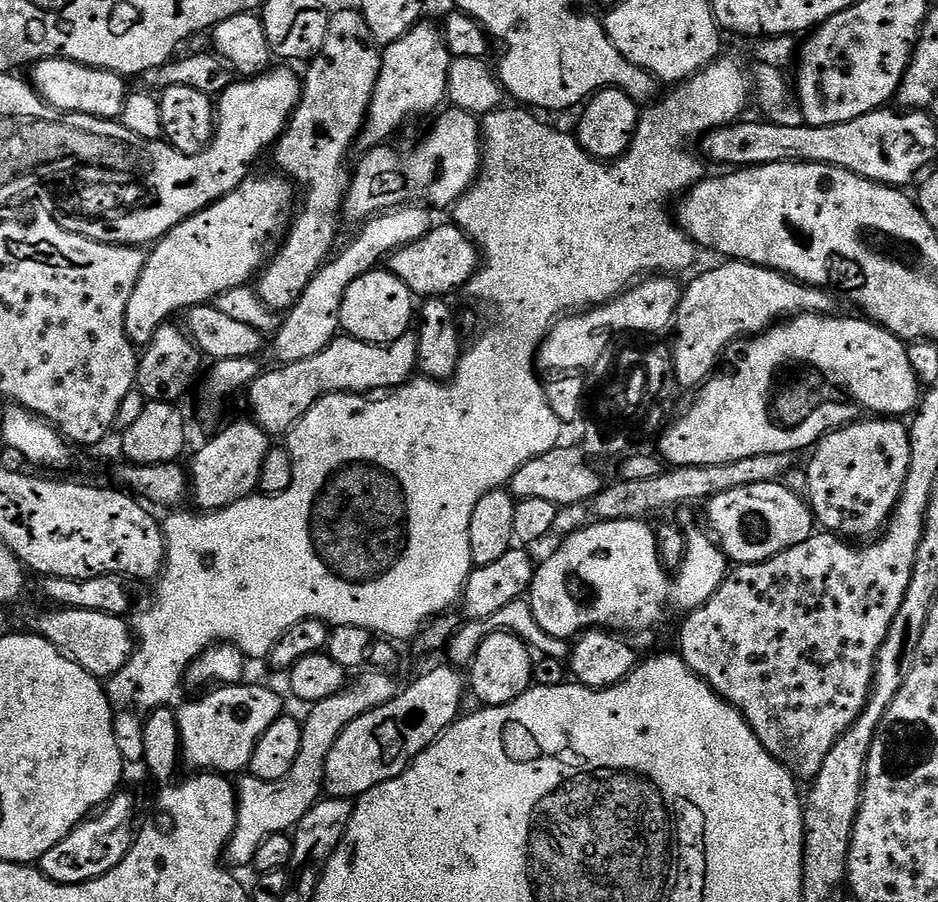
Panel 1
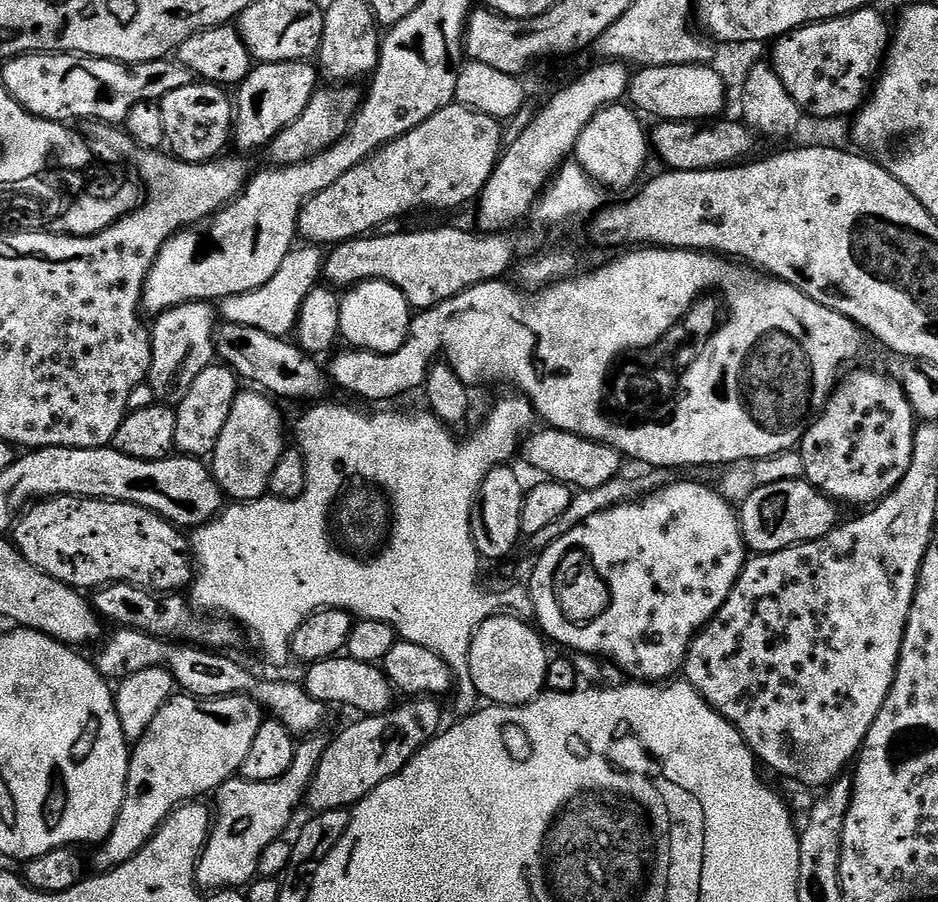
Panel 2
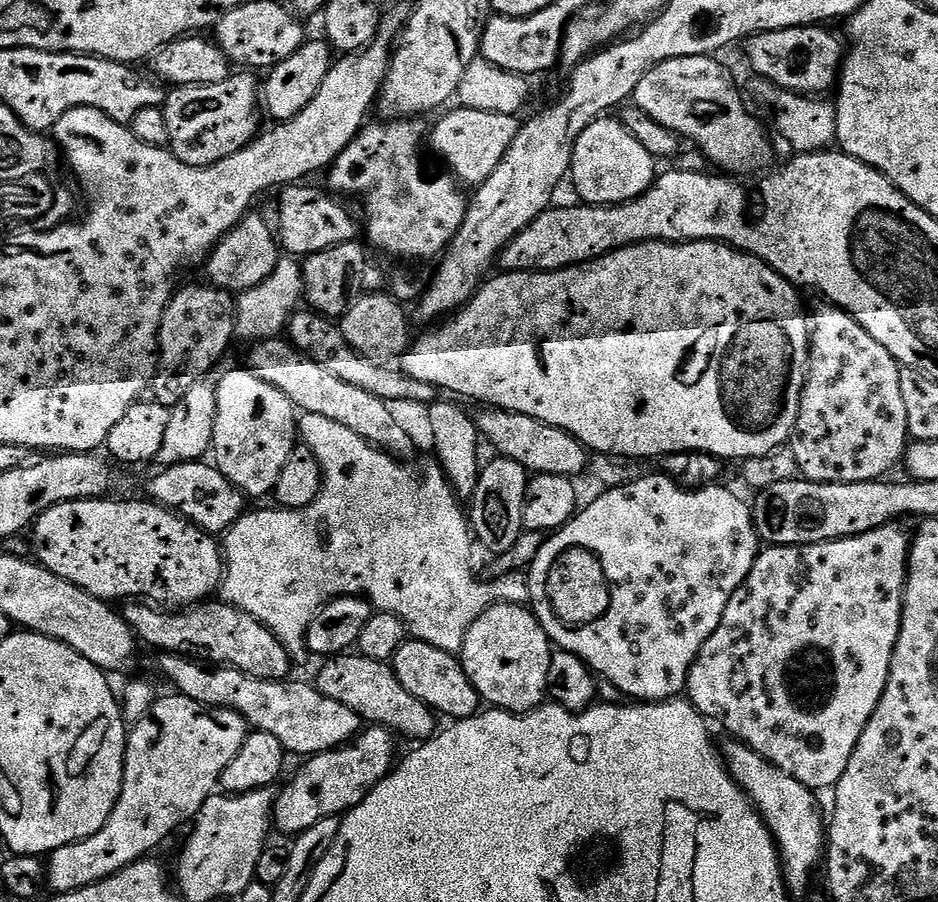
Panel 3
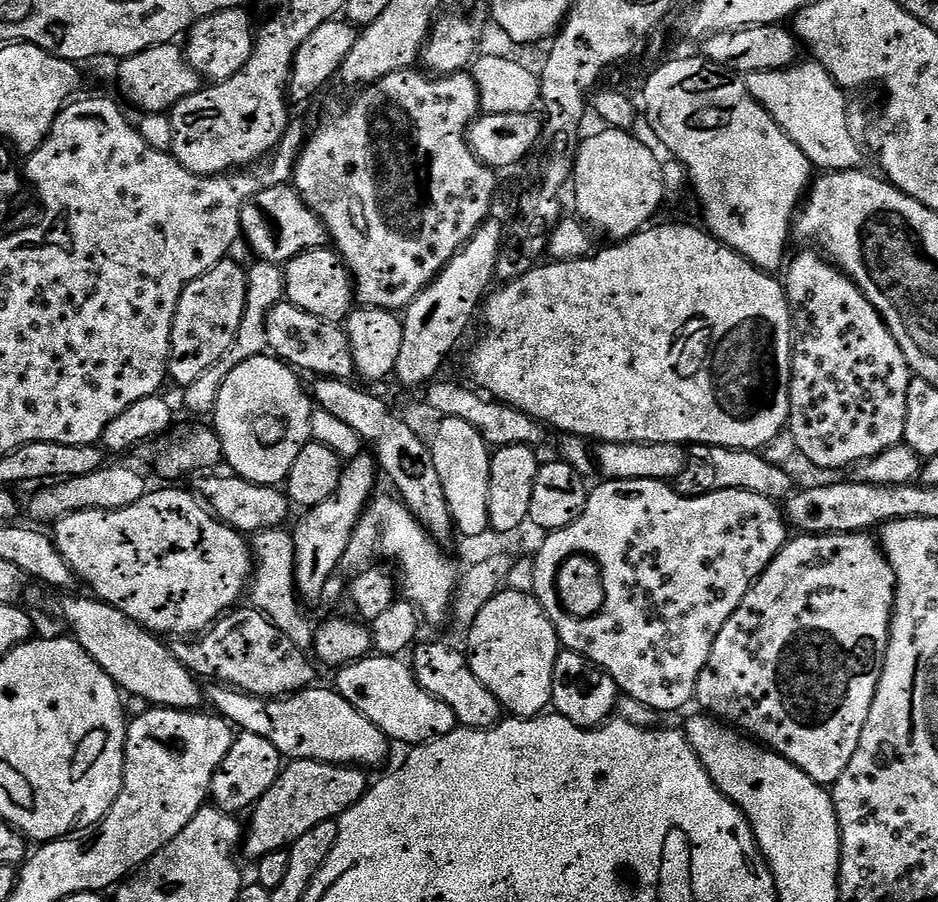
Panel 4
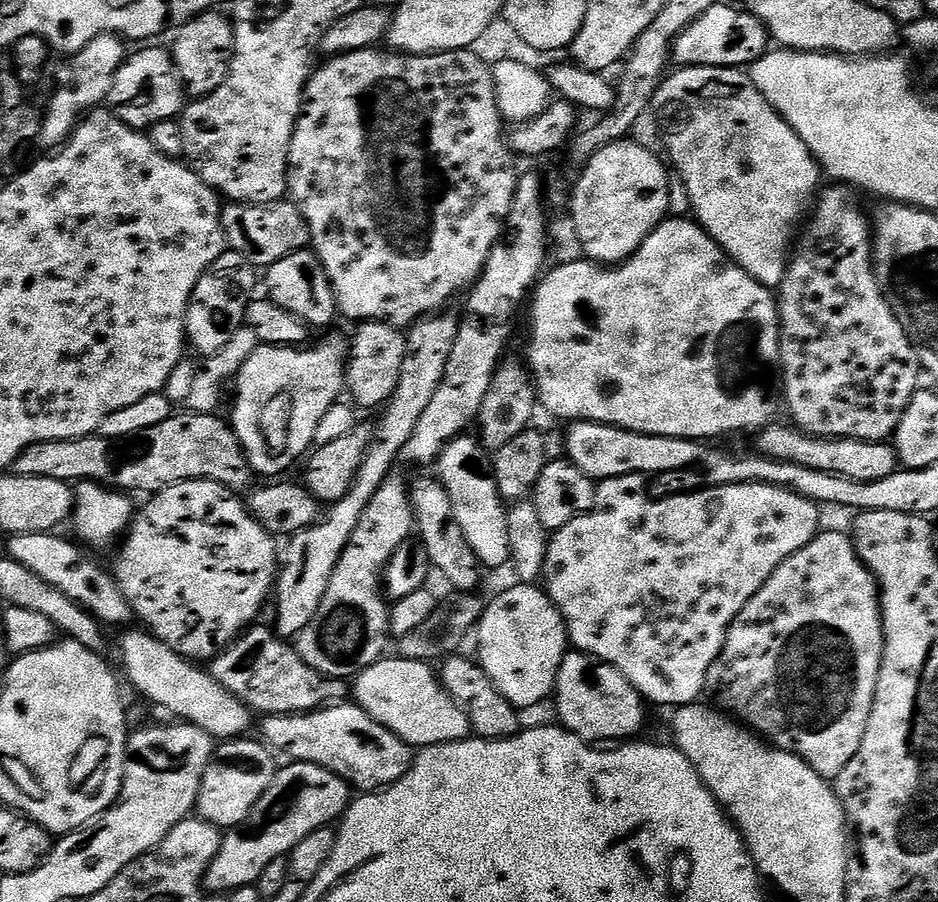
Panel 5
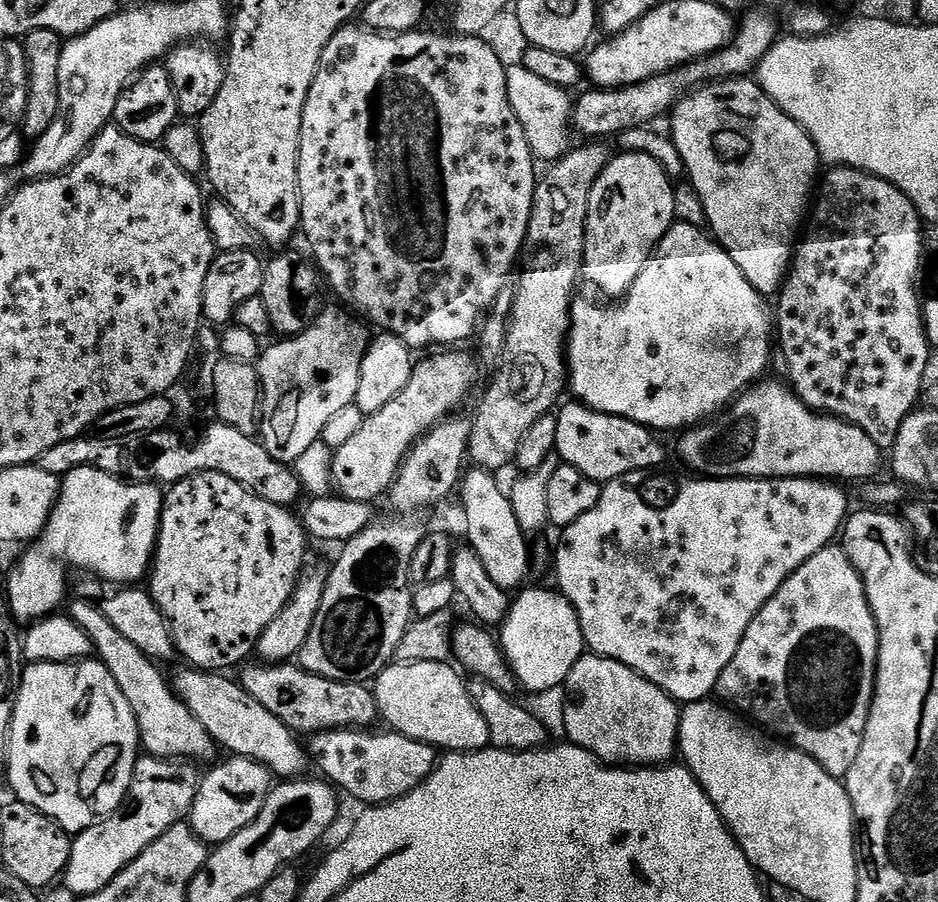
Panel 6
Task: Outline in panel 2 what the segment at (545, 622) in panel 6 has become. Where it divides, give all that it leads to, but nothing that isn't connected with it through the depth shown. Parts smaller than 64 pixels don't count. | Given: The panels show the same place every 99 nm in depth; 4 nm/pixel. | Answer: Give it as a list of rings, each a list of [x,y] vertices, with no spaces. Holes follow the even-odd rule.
[[[494,616],[483,620],[472,639],[468,663],[476,691],[485,701],[496,706],[517,708],[520,704],[529,704],[546,688],[550,659],[547,646],[545,637],[527,620],[514,616]]]

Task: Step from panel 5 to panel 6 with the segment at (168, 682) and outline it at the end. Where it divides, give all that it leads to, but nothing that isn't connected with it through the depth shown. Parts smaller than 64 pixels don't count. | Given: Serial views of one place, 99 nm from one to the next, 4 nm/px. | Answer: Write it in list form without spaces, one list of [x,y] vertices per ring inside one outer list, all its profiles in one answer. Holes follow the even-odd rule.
[[[187,670],[174,678],[174,691],[180,701],[198,718],[210,738],[225,753],[232,756],[246,756],[264,765],[273,777],[300,778],[305,775],[304,767],[309,767],[310,760],[302,744],[299,744],[297,733],[292,732],[266,706],[258,706],[250,694],[235,679],[227,680],[227,675]]]

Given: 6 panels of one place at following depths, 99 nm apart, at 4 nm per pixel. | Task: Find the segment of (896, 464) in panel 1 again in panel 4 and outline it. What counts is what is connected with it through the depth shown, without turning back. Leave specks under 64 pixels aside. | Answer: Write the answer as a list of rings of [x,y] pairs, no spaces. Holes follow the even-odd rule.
[[[800,252],[793,260],[791,257],[786,268],[788,277],[782,280],[792,315],[792,377],[787,427],[794,434],[797,453],[804,455],[814,467],[851,469],[903,441],[906,398],[914,373],[906,362],[902,346],[898,346],[894,334],[890,334],[866,294],[831,259],[816,252]]]

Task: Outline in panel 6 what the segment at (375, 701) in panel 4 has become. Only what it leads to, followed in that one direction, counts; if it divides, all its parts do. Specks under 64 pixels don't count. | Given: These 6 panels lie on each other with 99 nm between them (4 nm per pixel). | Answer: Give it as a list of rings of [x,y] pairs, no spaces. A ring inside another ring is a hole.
[[[389,663],[375,677],[374,695],[379,719],[384,719],[391,731],[400,732],[406,738],[430,744],[445,753],[478,752],[489,747],[490,730],[486,726],[486,720],[470,698],[465,677],[451,663]]]

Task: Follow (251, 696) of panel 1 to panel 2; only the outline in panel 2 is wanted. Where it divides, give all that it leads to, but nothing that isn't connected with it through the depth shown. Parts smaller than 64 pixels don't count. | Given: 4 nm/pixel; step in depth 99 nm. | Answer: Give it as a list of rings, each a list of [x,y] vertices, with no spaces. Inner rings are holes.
[[[176,694],[166,701],[162,710],[158,710],[154,722],[150,722],[146,734],[135,741],[131,749],[124,801],[116,815],[112,833],[95,849],[97,869],[111,870],[130,862],[134,854],[148,845],[150,838],[175,808],[204,798],[207,792],[208,795],[215,793],[226,781],[233,779],[239,773],[242,762],[246,762],[246,754],[250,754],[250,745],[265,719],[264,709],[251,696],[216,696],[213,700],[200,700],[197,696]]]

